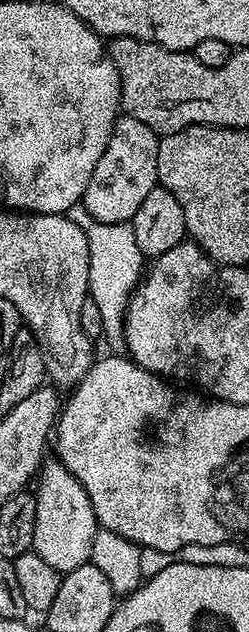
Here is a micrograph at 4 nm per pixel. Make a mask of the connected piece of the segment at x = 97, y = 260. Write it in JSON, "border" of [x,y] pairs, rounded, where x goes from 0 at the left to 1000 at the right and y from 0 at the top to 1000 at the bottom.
{"border":[[[353,348],[333,353],[333,361],[345,367],[345,386],[361,386],[353,470],[378,475],[378,481],[394,481],[418,535],[478,543],[498,532],[498,495],[514,486],[514,473],[562,451],[562,441],[586,427],[586,410],[546,391],[526,356]]]}

